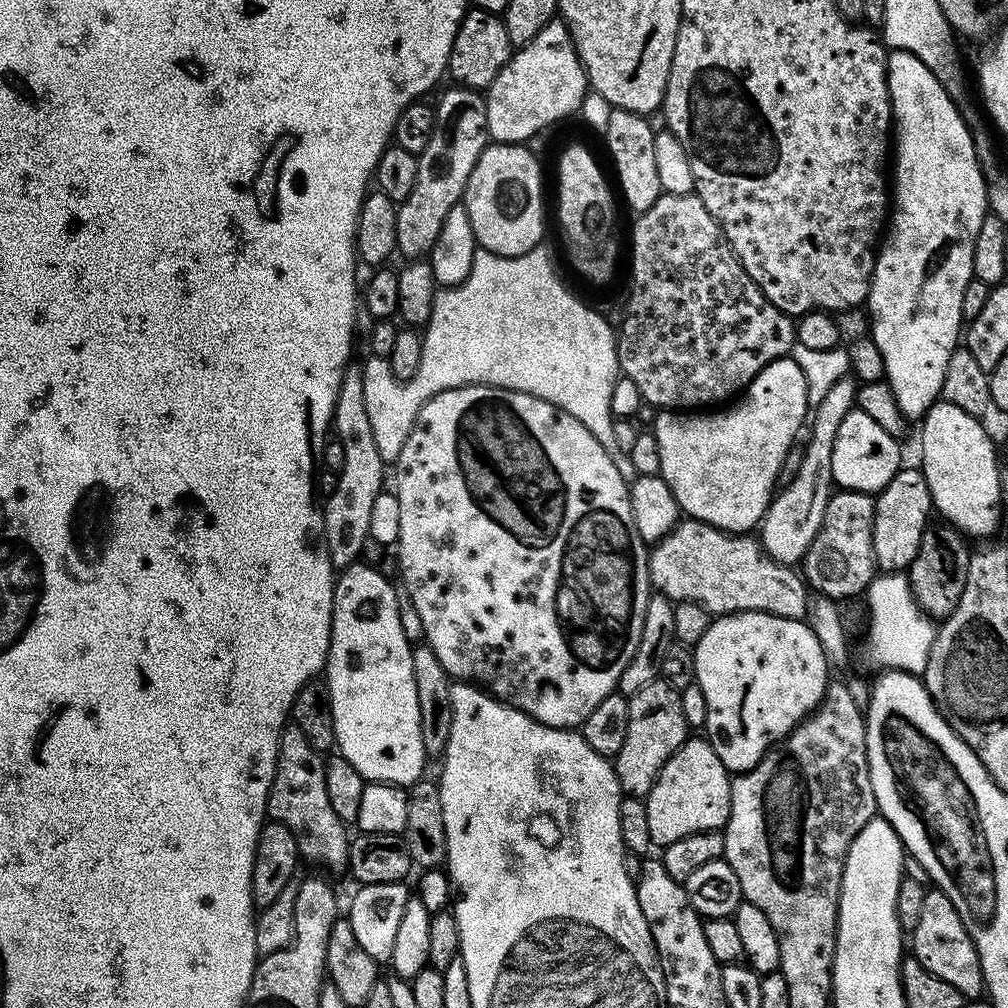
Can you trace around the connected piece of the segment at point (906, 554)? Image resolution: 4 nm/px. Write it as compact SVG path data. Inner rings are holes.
M901 466L890 478L890 482L875 497L874 510L874 558L877 569L881 573L903 572L914 562L914 554L922 546L922 534L930 526L928 515L933 515L930 486L926 486L926 478L919 467Z

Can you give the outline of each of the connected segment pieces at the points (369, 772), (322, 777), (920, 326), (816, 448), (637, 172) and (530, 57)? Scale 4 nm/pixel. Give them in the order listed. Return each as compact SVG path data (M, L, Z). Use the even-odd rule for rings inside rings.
M357 562L339 573L332 590L332 643L328 645L328 659L326 661L326 683L328 693L332 699L332 713L334 714L335 747L339 755L344 756L364 776L365 781L397 786L411 786L425 775L424 747L422 746L422 722L418 710L418 690L414 690L414 666L412 665L413 645L408 643L406 634L402 634L402 622L398 622L398 598L393 581L379 572L376 566L367 562Z
M294 726L285 727L280 734L278 742L278 754L276 756L276 773L272 779L272 785L268 791L267 815L275 823L284 824L294 834L298 842L298 850L305 861L317 864L320 868L329 868L332 872L344 872L348 866L348 846L350 832L347 832L345 821L334 810L330 802L330 794L326 790L326 760L310 742L306 742L306 734Z
M903 50L888 52L888 89L892 103L892 119L894 121L894 168L896 164L896 184L890 188L890 227L883 237L876 254L876 265L872 271L872 285L868 291L866 309L872 315L872 331L870 337L877 344L878 350L884 359L884 377L890 390L894 392L894 402L898 402L898 410L909 421L919 421L928 413L931 404L941 399L942 378L946 378L946 362L950 362L950 354L956 351L962 340L962 294L966 286L974 279L972 263L974 262L974 238L978 238L978 230L982 226L985 216L989 215L988 203L989 181L984 180L982 161L976 151L976 140L960 113L957 101L949 94L947 87L929 70L926 62L922 62L914 54Z
M851 375L843 376L822 402L814 405L810 416L810 427L807 429L808 440L804 444L802 466L798 466L798 474L794 474L794 482L783 485L773 495L768 506L768 513L758 525L758 539L764 553L780 564L796 566L801 563L818 530L822 526L822 514L826 514L826 502L834 491L830 458L834 454L834 438L838 434L838 426L842 426L842 418L856 408L857 381Z
M613 108L610 122L602 133L602 140L608 143L608 152L612 155L613 166L616 167L616 180L620 183L620 192L636 214L654 206L654 202L662 194L654 162L656 132L648 125L648 120L647 115L631 112L625 108Z
M554 19L538 33L534 42L513 51L507 66L486 89L488 135L497 144L526 142L536 132L544 132L551 124L558 123L563 116L571 112L573 115L589 88L570 30L563 20Z

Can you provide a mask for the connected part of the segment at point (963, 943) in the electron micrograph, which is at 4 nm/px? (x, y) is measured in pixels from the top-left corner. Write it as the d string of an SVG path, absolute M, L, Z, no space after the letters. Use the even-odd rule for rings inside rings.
M939 890L926 891L926 902L922 902L922 918L918 918L918 926L910 934L910 948L914 958L930 970L930 974L938 974L945 982L950 982L954 990L958 990L966 998L985 995L984 975L978 958L978 950L962 922L958 918L958 910L954 910L954 902L946 898Z

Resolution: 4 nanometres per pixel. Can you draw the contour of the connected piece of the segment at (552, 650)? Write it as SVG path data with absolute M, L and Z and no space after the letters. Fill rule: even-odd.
M467 384L465 388L451 388L445 392L437 392L431 396L422 406L414 426L410 430L410 438L406 438L404 452L398 454L394 465L396 471L396 485L394 491L400 507L400 529L398 529L398 542L394 545L397 561L400 563L399 579L410 590L410 599L418 610L418 618L422 618L422 630L424 640L438 654L438 662L442 662L442 670L451 676L456 682L471 682L485 690L503 704L516 708L527 714L532 720L546 725L548 728L579 729L590 718L594 706L602 702L610 693L617 691L622 670L626 670L626 662L634 658L634 650L638 650L638 637L642 635L642 614L646 614L646 602L650 595L650 581L648 578L649 549L644 539L638 534L638 526L634 526L634 514L630 510L630 498L628 497L629 485L622 482L622 474L610 462L610 454L578 422L578 418L570 418L558 406L546 402L537 396L531 396L525 392L515 392L509 388L493 388L491 384ZM566 536L584 542L586 558L598 560L596 570L598 578L586 578L588 598L586 614L580 618L576 638L572 636L572 652L566 648L564 640L566 632L572 632L574 624L562 618L560 604L572 604L572 602L560 602L560 592L566 586L566 572L572 572L570 568L558 568L558 566L570 566L570 564L558 564L562 558L562 548L568 542Z

